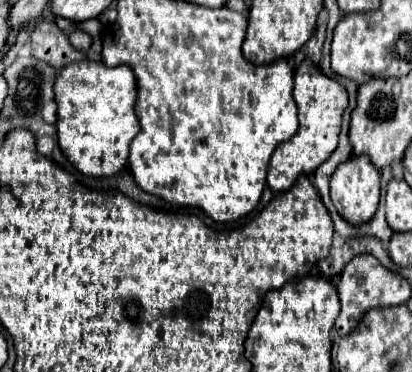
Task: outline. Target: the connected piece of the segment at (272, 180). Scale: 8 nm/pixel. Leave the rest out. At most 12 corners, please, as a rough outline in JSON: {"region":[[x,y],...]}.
{"region":[[311,59],[295,71],[299,129],[271,155],[267,183],[289,189],[333,153],[345,87]]}

